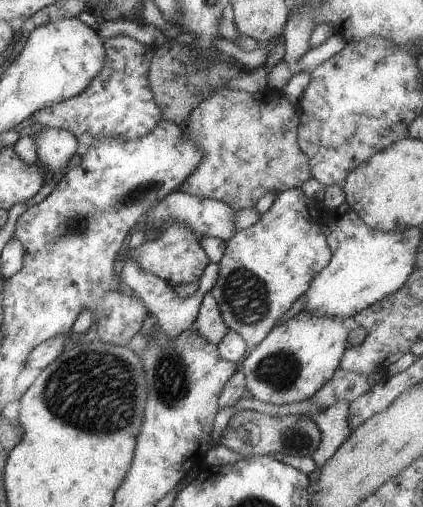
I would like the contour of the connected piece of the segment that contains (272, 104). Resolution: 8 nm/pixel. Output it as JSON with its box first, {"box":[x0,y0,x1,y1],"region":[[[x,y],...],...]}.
{"box":[178,86,313,212],"region":[[[268,86],[256,93],[250,93],[239,89],[229,89],[227,87],[217,90],[217,92],[214,92],[209,98],[206,98],[199,106],[196,106],[192,110],[192,113],[187,117],[186,122],[182,126],[188,139],[196,142],[198,149],[202,152],[204,157],[203,160],[200,161],[200,165],[187,177],[187,180],[183,181],[183,184],[180,184],[178,189],[192,195],[197,195],[198,197],[223,201],[231,205],[231,208],[234,208],[235,212],[241,209],[253,209],[257,201],[269,192],[278,195],[281,191],[287,189],[299,189],[303,182],[307,182],[309,178],[313,177],[308,156],[300,149],[300,144],[298,143],[299,121],[300,118],[296,105],[291,104],[283,92]]]}

